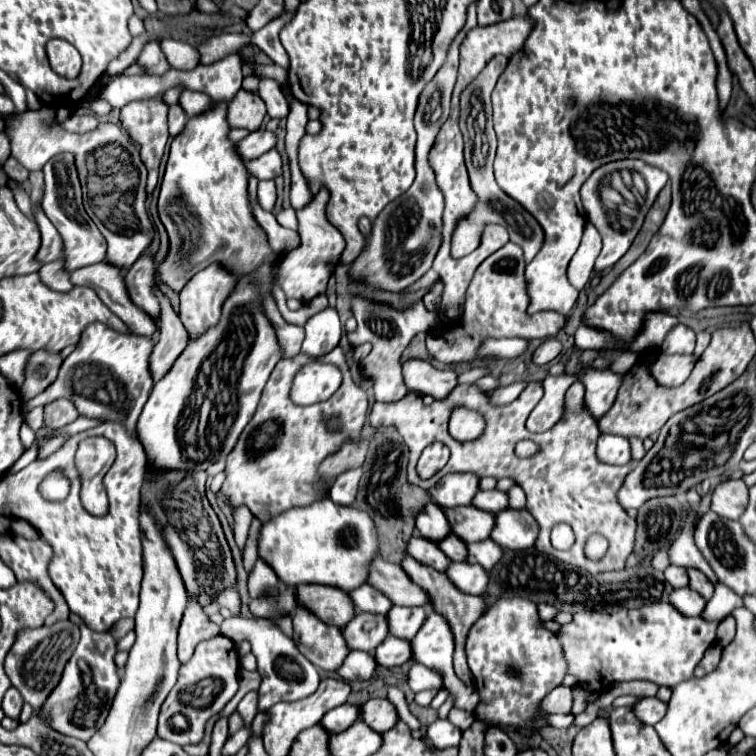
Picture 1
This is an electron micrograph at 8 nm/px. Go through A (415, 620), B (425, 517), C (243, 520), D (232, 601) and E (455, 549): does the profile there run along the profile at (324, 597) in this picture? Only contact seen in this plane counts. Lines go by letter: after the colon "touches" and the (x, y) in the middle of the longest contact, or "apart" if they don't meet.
A: apart
B: apart
C: apart
D: apart
E: apart

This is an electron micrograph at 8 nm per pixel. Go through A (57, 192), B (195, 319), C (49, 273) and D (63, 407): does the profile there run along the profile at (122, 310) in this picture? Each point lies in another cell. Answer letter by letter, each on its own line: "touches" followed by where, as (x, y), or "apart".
A: touches (88, 264)
B: apart
C: touches (70, 280)
D: apart

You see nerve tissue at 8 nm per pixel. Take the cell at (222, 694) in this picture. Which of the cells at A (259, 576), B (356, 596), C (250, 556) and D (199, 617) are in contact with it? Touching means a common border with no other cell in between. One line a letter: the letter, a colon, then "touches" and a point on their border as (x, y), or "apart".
A: apart
B: apart
C: apart
D: touches (198, 643)

